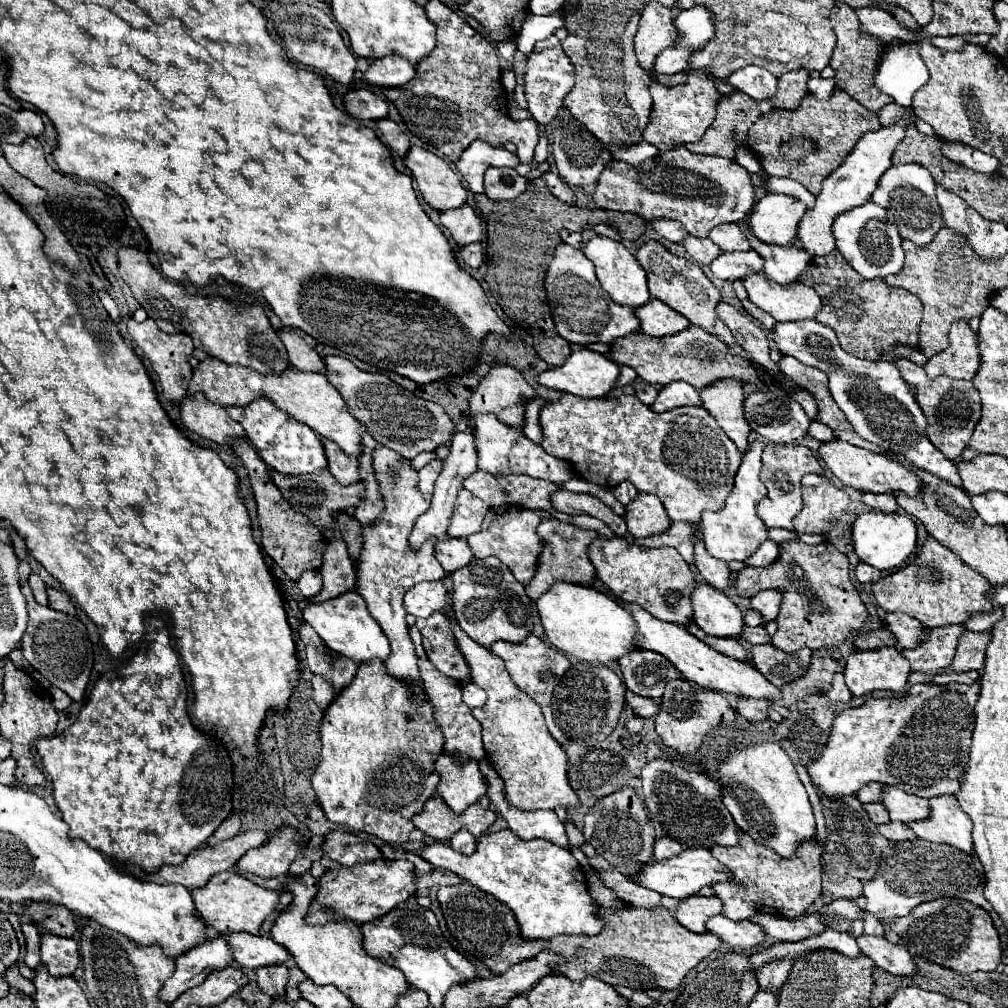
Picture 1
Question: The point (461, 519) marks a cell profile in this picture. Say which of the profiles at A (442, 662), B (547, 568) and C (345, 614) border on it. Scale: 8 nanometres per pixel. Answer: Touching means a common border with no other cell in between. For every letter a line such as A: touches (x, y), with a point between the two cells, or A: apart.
A: apart
B: apart
C: apart

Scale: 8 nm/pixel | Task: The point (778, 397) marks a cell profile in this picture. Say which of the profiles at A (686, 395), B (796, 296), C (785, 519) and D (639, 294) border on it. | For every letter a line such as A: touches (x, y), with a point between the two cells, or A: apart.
A: apart
B: apart
C: touches (781, 443)
D: apart

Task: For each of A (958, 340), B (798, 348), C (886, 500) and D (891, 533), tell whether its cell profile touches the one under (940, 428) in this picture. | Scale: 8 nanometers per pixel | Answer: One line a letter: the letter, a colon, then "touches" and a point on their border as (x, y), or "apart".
A: touches (944, 375)
B: touches (926, 434)
C: apart
D: apart

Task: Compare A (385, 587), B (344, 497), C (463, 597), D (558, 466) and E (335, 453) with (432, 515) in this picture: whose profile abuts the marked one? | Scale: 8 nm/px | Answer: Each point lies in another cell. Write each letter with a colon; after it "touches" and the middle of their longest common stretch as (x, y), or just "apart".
A: touches (415, 525)
B: apart
C: apart
D: touches (473, 444)
E: apart

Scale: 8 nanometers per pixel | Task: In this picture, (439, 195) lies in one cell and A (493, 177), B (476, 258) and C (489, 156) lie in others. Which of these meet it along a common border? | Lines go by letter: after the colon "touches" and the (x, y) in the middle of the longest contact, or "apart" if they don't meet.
A: apart
B: apart
C: touches (460, 176)

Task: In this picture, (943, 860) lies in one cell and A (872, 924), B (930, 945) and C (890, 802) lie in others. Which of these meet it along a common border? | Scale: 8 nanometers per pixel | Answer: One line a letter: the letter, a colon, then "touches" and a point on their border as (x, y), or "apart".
A: touches (876, 916)
B: touches (961, 900)
C: apart

